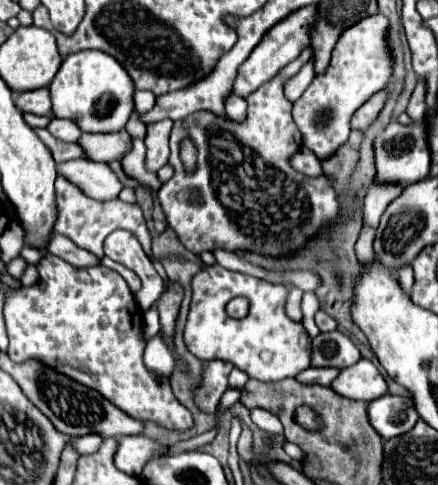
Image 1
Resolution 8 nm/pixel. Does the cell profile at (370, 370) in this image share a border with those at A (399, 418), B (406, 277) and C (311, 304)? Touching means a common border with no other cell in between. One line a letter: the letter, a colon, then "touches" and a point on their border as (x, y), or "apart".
A: touches (378, 397)
B: apart
C: apart

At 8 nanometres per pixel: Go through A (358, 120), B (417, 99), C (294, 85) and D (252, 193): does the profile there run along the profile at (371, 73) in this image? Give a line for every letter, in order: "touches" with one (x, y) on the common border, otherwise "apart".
A: touches (361, 106)
B: apart
C: touches (306, 89)
D: touches (296, 124)

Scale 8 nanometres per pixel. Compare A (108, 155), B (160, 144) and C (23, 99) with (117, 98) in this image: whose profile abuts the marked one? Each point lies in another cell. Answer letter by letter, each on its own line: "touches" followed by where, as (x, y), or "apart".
A: touches (103, 132)
B: apart
C: touches (50, 101)

